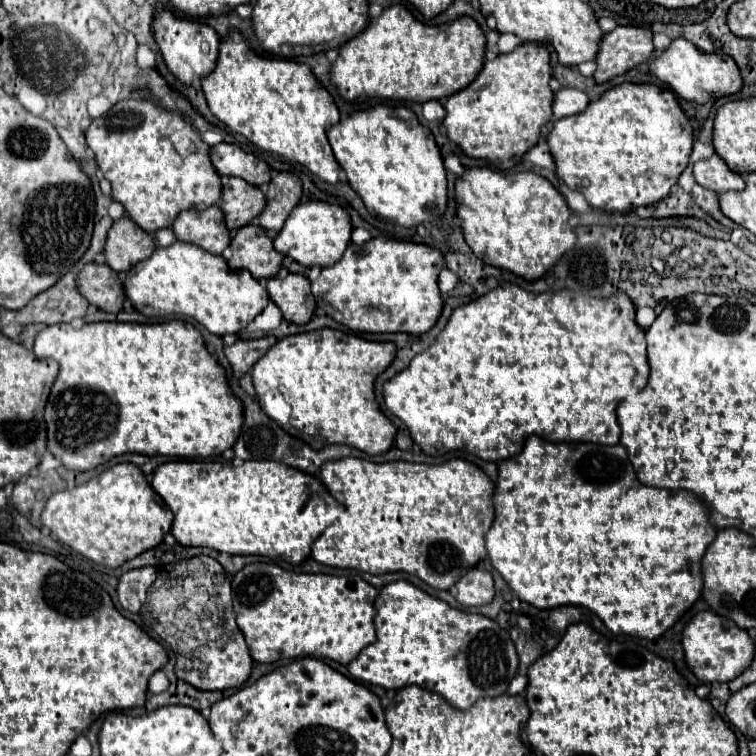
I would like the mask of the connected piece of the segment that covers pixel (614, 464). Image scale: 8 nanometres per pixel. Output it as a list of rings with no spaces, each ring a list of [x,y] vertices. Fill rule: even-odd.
[[[533,435],[527,439],[523,451],[515,455],[515,459],[499,461],[499,477],[493,493],[495,503],[495,519],[491,529],[485,535],[485,547],[491,559],[491,565],[501,573],[507,585],[517,593],[517,597],[525,603],[531,603],[539,609],[553,609],[561,605],[577,605],[593,611],[605,627],[613,635],[631,635],[639,639],[657,639],[667,629],[675,625],[675,621],[699,599],[703,589],[701,579],[701,557],[707,545],[715,539],[717,527],[711,525],[707,519],[707,507],[691,493],[691,491],[671,491],[671,489],[657,489],[641,485],[635,479],[633,465],[627,457],[623,445],[595,445],[595,443],[549,443]]]

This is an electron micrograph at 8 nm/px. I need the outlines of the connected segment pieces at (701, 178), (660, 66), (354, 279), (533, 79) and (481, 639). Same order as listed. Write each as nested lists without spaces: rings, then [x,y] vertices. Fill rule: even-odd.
[[[713,155],[709,159],[701,159],[693,165],[693,177],[695,181],[705,187],[711,189],[715,193],[725,193],[725,191],[741,191],[745,187],[745,181],[739,173],[731,171],[727,167],[727,163]]]
[[[687,39],[671,41],[671,45],[649,63],[649,71],[651,71],[651,75],[655,75],[663,83],[667,83],[671,89],[675,89],[675,93],[681,95],[681,99],[693,101],[693,103],[715,101],[719,97],[733,95],[741,89],[739,69],[729,55],[703,53]]]
[[[373,237],[363,245],[349,245],[335,265],[323,267],[311,293],[329,317],[353,331],[421,335],[435,325],[443,307],[437,287],[441,269],[443,255],[435,247]]]
[[[519,45],[515,51],[507,55],[497,55],[493,61],[485,61],[481,73],[475,77],[475,81],[453,93],[445,101],[445,119],[443,127],[447,131],[449,141],[459,145],[465,155],[473,159],[485,159],[493,165],[503,163],[505,169],[511,169],[521,161],[521,155],[533,147],[541,135],[541,127],[551,119],[551,101],[553,91],[549,89],[551,79],[551,67],[549,67],[549,51],[545,47],[535,45]]]
[[[395,581],[381,587],[375,599],[375,609],[377,615],[373,623],[377,631],[377,641],[367,645],[359,653],[359,657],[347,665],[349,673],[359,681],[379,685],[383,689],[401,689],[405,685],[419,685],[427,691],[439,693],[451,707],[465,711],[481,697],[503,695],[517,673],[519,659],[513,641],[509,639],[509,633],[489,617],[453,609],[445,601],[427,595],[409,581]]]

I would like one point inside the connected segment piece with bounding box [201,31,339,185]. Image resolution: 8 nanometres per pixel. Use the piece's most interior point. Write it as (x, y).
(276, 103)

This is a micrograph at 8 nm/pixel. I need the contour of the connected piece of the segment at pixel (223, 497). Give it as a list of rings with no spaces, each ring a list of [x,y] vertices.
[[[171,461],[155,469],[151,487],[161,495],[175,519],[171,535],[185,547],[207,547],[229,555],[261,555],[269,559],[283,559],[289,565],[299,565],[311,553],[313,541],[335,523],[343,505],[339,505],[325,485],[295,467],[277,461],[243,461],[241,465],[199,463],[199,461]]]

